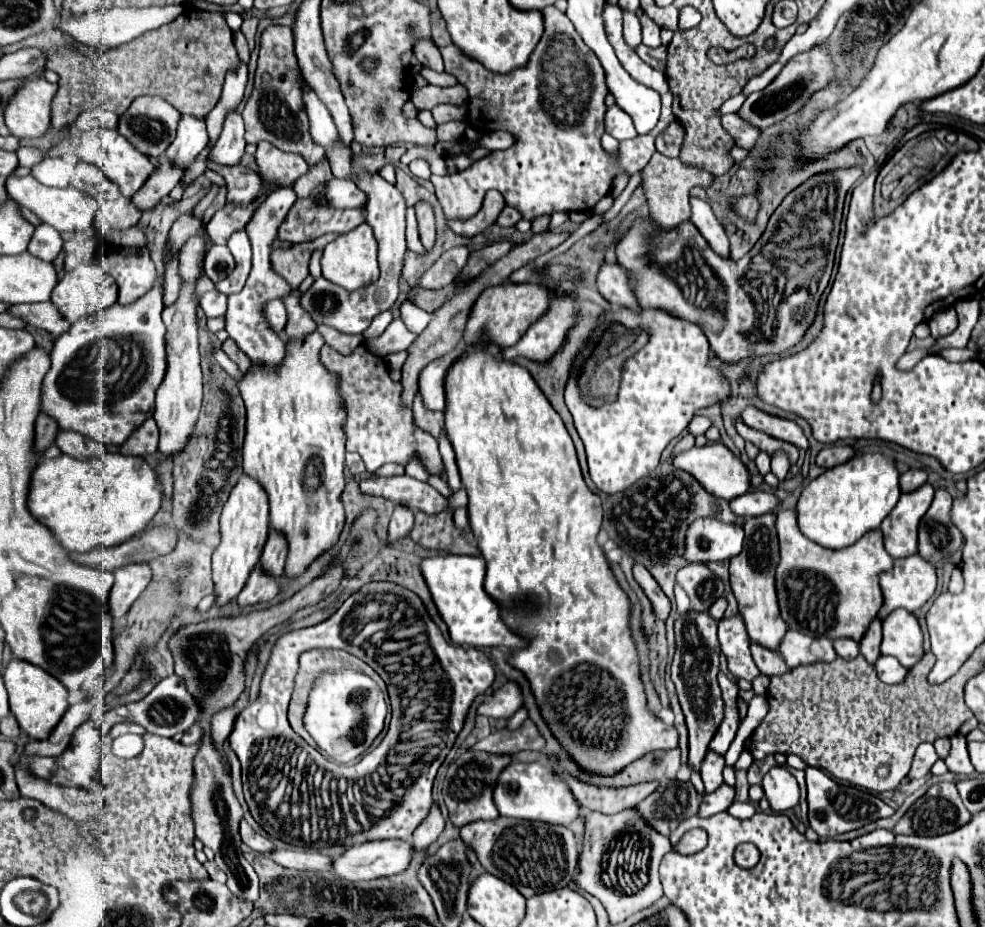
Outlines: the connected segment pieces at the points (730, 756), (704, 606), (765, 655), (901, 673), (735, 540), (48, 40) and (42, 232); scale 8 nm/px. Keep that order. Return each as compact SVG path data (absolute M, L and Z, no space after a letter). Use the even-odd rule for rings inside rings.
M734 738L734 742L730 744L730 748L728 748L728 752L726 752L726 756L724 756L724 762L726 762L726 766L734 766L736 764L736 760L738 760L738 756L740 756L740 752L742 752L742 746L744 746L744 740L740 740L740 738Z
M688 564L676 574L676 582L686 590L694 610L708 610L722 594L724 582L706 564Z
M750 640L750 650L752 650L752 658L762 674L776 676L776 674L784 674L788 670L786 662L782 662L782 656L776 650L766 650L764 646L758 646L758 642L754 642L754 640Z
M884 654L878 656L878 662L874 662L874 670L876 670L878 678L882 682L886 682L886 684L898 684L898 682L902 682L906 672L908 672L906 668L900 666L898 660L894 660L890 656L884 656Z
M696 518L686 530L686 562L730 560L742 550L744 530L736 524L718 522L718 518Z
M194 8L184 10L174 22L170 22L162 28L148 30L146 34L142 34L136 40L116 46L114 50L110 50L102 58L82 56L82 54L70 50L68 42L70 42L68 34L62 34L60 30L48 30L48 32L42 32L40 36L34 34L32 38L24 38L22 42L12 44L11 48L4 47L4 51L2 50L2 53L7 54L13 52L13 49L16 52L20 48L40 46L40 48L48 48L50 54L54 54L48 58L48 68L58 72L58 76L60 76L60 82L58 82L60 88L58 88L54 102L52 102L52 128L54 130L62 130L62 128L72 126L76 122L76 118L80 116L80 112L92 110L92 108L106 108L116 114L124 114L128 110L128 106L132 104L132 100L138 96L160 96L166 102L170 102L180 114L194 114L194 118L206 120L210 110L218 104L226 74L234 66L238 66L238 54L234 48L232 30L228 28L224 16L220 12L206 12L206 10L194 10ZM162 58L166 58L170 70L158 68Z
M48 224L36 226L34 238L28 244L28 252L34 254L40 260L52 262L60 254L60 250L62 250L60 234L52 226L48 226Z

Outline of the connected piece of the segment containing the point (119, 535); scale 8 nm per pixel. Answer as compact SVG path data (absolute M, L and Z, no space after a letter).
M104 454L100 458L90 458L88 462L74 460L72 456L58 456L54 460L42 460L32 472L32 484L28 490L28 510L40 520L62 548L68 552L90 552L100 546L116 546L130 540L138 532L146 530L148 522L154 518L162 504L162 492L158 490L158 476L154 470L138 456Z

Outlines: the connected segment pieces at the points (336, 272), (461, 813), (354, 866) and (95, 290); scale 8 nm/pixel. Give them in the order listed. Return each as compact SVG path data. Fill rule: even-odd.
M362 224L358 228L354 228L352 232L348 234L342 234L338 236L334 242L330 242L324 252L322 252L322 276L334 284L340 284L344 286L346 290L356 290L356 288L362 288L370 282L374 282L380 274L378 270L378 260L376 260L376 254L378 254L378 246L376 246L376 238L374 238L374 232L368 224Z
M468 750L454 764L448 766L444 786L442 786L442 796L444 796L444 804L448 808L448 818L454 826L462 828L468 822L498 818L498 810L494 806L492 792L494 792L494 786L496 786L496 780L500 776L502 768L508 764L510 764L510 756L494 756L494 754Z
M383 840L364 842L348 848L342 856L334 858L332 870L336 876L350 882L390 878L402 874L412 862L414 848L404 840Z
M78 264L74 270L66 272L66 276L58 282L58 286L52 292L52 302L58 306L60 314L68 322L76 322L80 316L96 314L106 308L110 308L118 298L116 282L110 274L106 274L98 264Z

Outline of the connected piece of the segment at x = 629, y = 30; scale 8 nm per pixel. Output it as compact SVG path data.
M622 10L622 18L624 18L624 40L630 48L638 46L642 42L642 36L640 36L640 22L636 18L634 12L630 10Z

